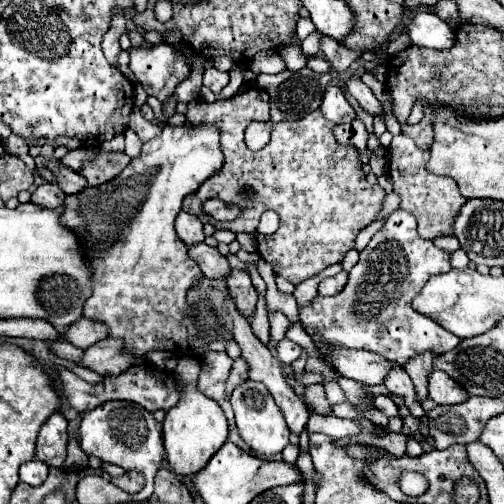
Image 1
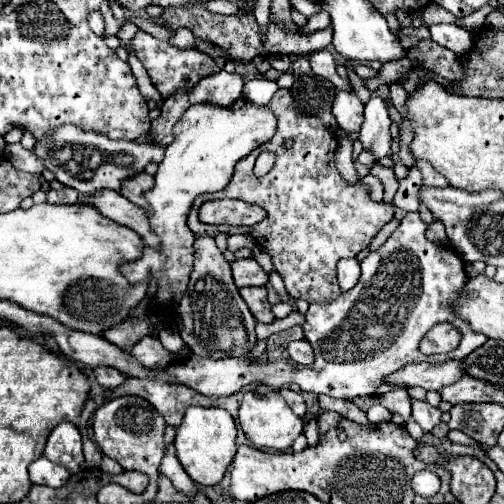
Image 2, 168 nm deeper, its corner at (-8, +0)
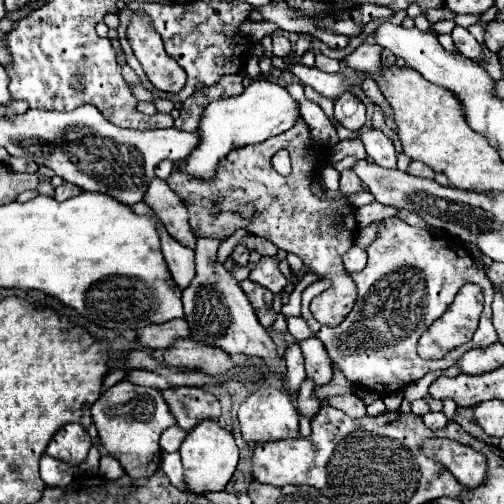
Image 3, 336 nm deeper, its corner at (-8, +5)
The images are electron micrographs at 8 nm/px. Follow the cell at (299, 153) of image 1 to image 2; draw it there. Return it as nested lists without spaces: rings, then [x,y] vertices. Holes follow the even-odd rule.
[[[278,90],[266,108],[278,120],[276,134],[236,164],[234,176],[224,190],[210,196],[204,194],[194,200],[188,214],[188,228],[194,234],[208,236],[216,236],[218,232],[250,234],[270,254],[290,296],[306,302],[332,300],[340,294],[336,282],[338,260],[352,258],[368,248],[380,228],[392,220],[394,204],[372,200],[368,186],[360,178],[356,182],[344,180],[334,162],[336,136],[316,116],[300,116],[292,106],[292,96],[288,90]],[[286,140],[292,140],[294,144],[286,148]],[[264,150],[274,152],[276,162],[266,176],[258,178],[254,176],[254,162]],[[214,198],[238,198],[256,204],[266,210],[266,218],[254,226],[202,224],[198,220],[198,208],[202,202]]]

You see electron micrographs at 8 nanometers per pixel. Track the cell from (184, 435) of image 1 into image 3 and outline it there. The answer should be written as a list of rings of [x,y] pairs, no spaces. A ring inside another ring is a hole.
[[[202,421],[192,431],[188,431],[182,447],[180,447],[182,463],[184,463],[184,485],[188,493],[206,495],[212,491],[224,491],[228,481],[234,475],[238,465],[238,447],[234,443],[232,433],[222,429],[218,421]]]

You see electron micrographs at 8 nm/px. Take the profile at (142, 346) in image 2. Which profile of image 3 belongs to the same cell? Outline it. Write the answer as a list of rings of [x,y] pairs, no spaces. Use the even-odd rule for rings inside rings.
[[[178,339],[162,357],[170,367],[196,367],[196,371],[204,371],[206,375],[224,375],[224,371],[236,367],[232,357],[224,355],[218,347],[208,347],[192,339]]]

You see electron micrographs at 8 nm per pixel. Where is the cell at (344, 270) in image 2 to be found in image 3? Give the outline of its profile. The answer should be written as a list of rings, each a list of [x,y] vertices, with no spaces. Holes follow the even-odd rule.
[[[354,245],[346,255],[344,255],[344,267],[346,271],[354,273],[354,271],[362,271],[367,264],[367,253],[364,249],[360,249],[358,245]]]

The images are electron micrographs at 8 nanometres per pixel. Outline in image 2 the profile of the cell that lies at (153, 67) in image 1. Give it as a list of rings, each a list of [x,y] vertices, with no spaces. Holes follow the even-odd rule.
[[[142,30],[136,32],[136,36],[130,40],[130,46],[134,48],[138,60],[144,64],[152,84],[158,88],[158,92],[162,94],[162,98],[168,98],[170,94],[174,94],[176,90],[180,88],[192,88],[196,82],[200,82],[204,76],[210,76],[214,72],[218,72],[220,68],[216,66],[216,62],[204,54],[204,52],[198,52],[198,50],[180,50],[180,48],[174,48],[170,46],[168,42],[164,40],[158,40]]]

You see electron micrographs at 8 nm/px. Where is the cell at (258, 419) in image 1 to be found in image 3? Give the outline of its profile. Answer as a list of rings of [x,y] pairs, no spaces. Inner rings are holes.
[[[260,387],[254,395],[250,395],[238,409],[238,421],[240,421],[240,431],[244,441],[254,445],[262,441],[298,437],[298,411],[294,407],[294,401],[284,391],[274,387]]]

